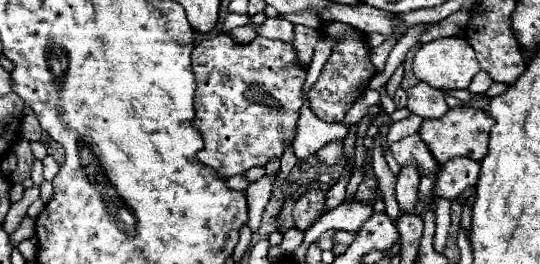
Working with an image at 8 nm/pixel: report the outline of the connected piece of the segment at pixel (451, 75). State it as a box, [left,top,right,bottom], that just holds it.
[412,37,480,89]

